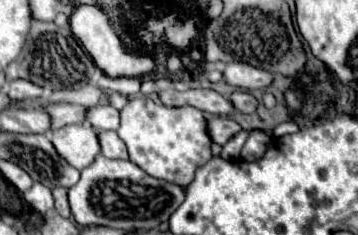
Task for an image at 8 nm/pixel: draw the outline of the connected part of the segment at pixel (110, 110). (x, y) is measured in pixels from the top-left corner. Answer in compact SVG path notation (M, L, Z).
M94 105L94 107L86 107L84 111L86 121L102 131L102 129L112 129L116 131L120 125L120 117L118 117L118 109L114 109L112 105Z

